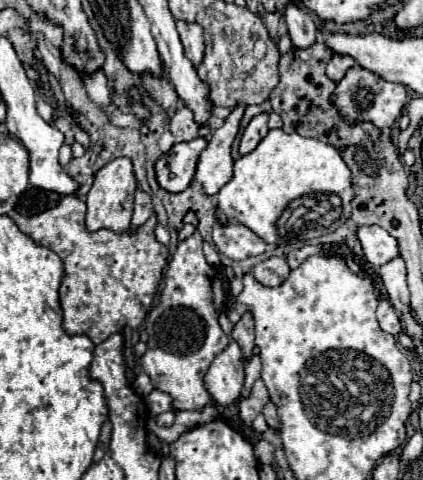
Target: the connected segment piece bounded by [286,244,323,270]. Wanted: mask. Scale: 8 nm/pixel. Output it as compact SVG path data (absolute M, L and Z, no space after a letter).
M323 244L313 246L303 246L298 249L294 249L287 255L287 263L291 270L296 269L306 258L317 255L322 251Z

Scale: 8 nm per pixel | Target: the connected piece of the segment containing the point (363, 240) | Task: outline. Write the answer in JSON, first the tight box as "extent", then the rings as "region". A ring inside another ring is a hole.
{"extent":[358,226,400,266],"region":[[[360,226],[358,240],[362,244],[366,260],[372,266],[384,266],[386,262],[390,262],[390,258],[400,256],[398,240],[380,226]]]}

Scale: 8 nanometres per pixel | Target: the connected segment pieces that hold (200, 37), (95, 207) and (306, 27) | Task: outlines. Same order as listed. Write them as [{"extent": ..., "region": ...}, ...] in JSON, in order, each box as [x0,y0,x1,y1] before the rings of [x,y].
[{"extent":[176,22,204,68],"region":[[[176,22],[178,34],[180,34],[180,42],[184,46],[184,54],[186,58],[194,64],[194,68],[198,68],[202,56],[204,56],[204,32],[202,26],[198,26],[196,22]]]},{"extent":[86,158,136,232],"region":[[[114,158],[106,166],[102,166],[94,174],[94,184],[86,196],[86,204],[88,204],[86,228],[90,232],[96,232],[100,228],[110,228],[114,232],[128,230],[132,218],[132,206],[134,206],[134,190],[136,190],[136,178],[132,172],[130,158]]]},{"extent":[284,2,318,48],"region":[[[290,2],[284,8],[284,20],[288,24],[288,34],[292,38],[294,48],[308,48],[318,40],[318,28],[314,20],[298,4]]]}]

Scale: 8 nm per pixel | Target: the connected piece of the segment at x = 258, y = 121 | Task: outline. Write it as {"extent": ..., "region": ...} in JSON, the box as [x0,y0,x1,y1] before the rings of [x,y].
{"extent":[240,114,268,154],"region":[[[258,114],[250,120],[250,124],[246,126],[244,134],[242,134],[242,140],[240,140],[240,154],[248,154],[252,152],[260,140],[268,134],[268,114]]]}

